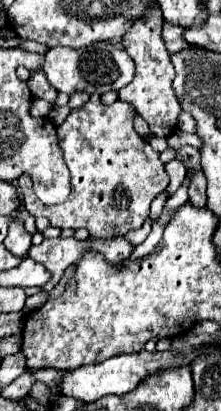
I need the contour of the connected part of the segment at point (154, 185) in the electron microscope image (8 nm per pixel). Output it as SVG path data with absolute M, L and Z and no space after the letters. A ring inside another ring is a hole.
M91 95L91 99L83 107L71 111L67 119L57 127L59 147L71 171L71 195L65 203L45 205L39 199L35 199L31 177L21 175L21 179L17 179L17 185L19 185L25 209L35 217L47 217L53 227L61 227L61 229L85 227L91 233L91 237L97 237L97 239L119 237L131 229L139 229L149 215L151 201L159 193L163 193L163 189L169 185L169 175L165 173L165 167L159 161L159 153L145 139L141 139L133 129L135 117L137 117L137 109L131 107L131 103L115 101L113 105L105 105L101 101L101 95Z

